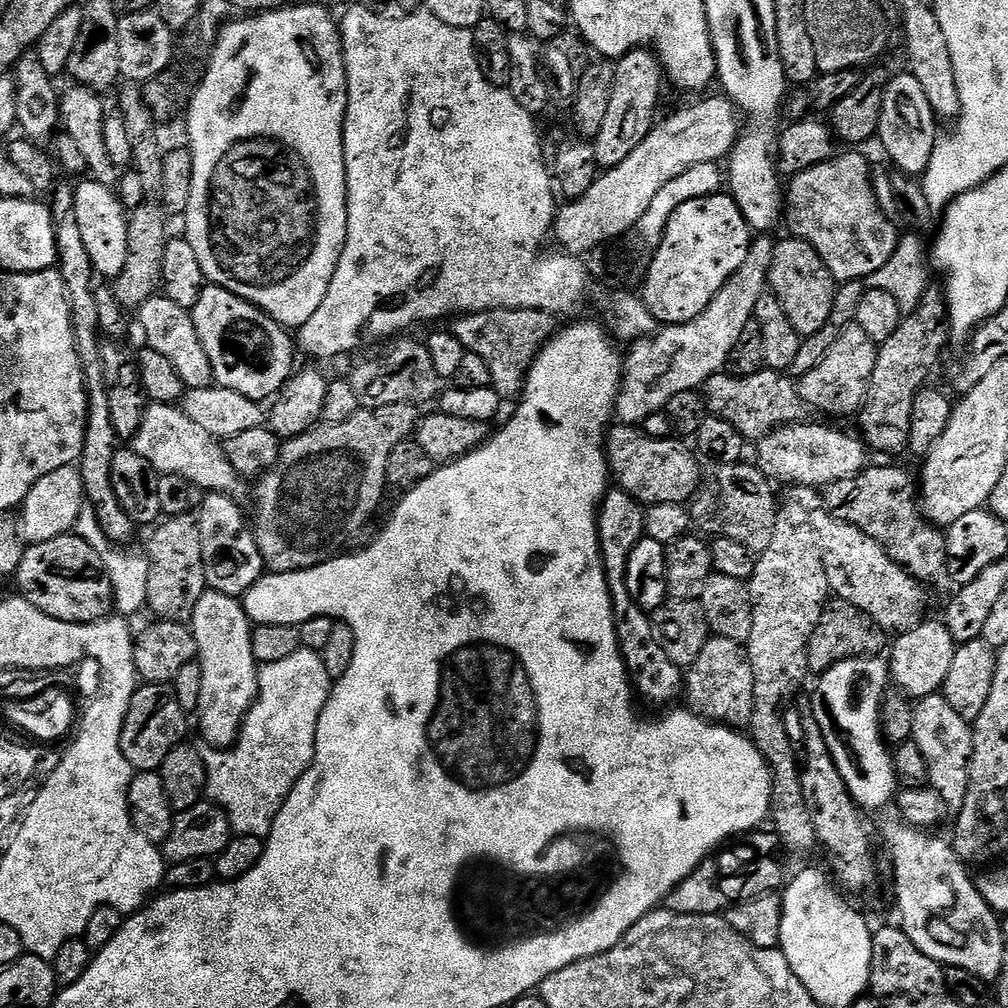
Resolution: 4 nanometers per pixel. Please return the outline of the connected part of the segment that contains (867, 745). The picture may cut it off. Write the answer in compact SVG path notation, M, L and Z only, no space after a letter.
M857 656L854 660L843 660L830 670L819 673L816 689L812 692L811 719L818 722L822 730L822 738L826 738L826 746L830 746L830 754L834 758L834 766L838 766L838 774L846 782L850 794L861 809L884 808L893 803L898 792L898 785L893 764L893 753L880 731L880 703L890 687L890 673L887 659L880 656Z

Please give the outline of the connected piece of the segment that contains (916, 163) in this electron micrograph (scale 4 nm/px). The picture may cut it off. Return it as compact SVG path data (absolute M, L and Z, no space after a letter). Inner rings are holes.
M911 74L893 75L888 81L888 89L882 102L882 118L878 141L884 147L886 155L892 159L892 168L913 178L923 177L928 171L930 154L934 154L938 131L938 117L933 112L930 102L926 102L926 94L922 91L922 82Z

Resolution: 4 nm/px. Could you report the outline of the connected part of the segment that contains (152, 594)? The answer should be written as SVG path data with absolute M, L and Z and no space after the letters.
M192 514L170 516L163 522L157 523L154 531L156 533L149 538L148 549L146 549L148 557L148 577L146 578L147 611L149 613L152 611L156 620L169 620L179 624L188 624L194 614L194 606L198 606L198 598L202 598L202 594L209 591L206 582L206 570L202 562L202 534L198 534L196 517Z

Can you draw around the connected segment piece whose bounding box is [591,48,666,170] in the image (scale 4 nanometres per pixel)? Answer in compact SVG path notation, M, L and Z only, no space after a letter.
M635 48L615 61L614 90L610 90L610 106L602 122L602 130L598 130L598 134L591 141L601 169L617 168L619 164L626 162L626 157L634 151L634 146L638 146L638 142L642 142L642 138L650 134L653 124L658 120L656 107L660 104L660 87L663 84L666 84L666 73L655 52L648 48Z

